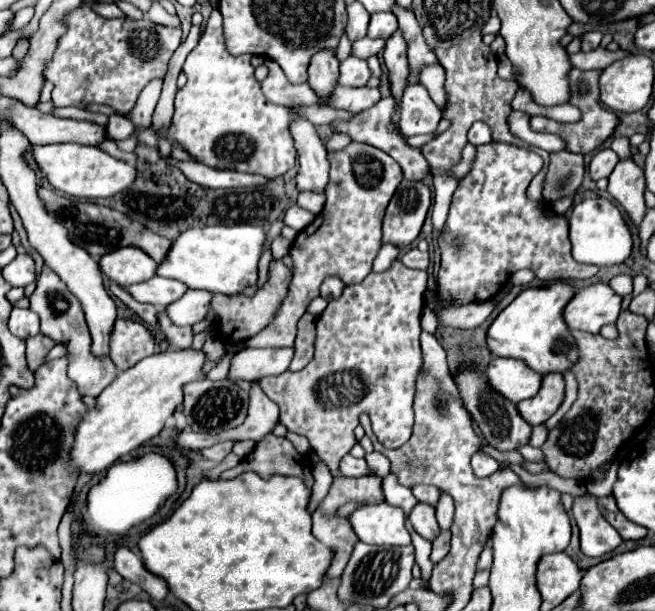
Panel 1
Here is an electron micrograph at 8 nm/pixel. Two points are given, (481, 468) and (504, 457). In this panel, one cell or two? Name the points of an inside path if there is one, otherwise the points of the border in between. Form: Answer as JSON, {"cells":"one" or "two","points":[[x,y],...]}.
{"cells":"two","points":[[479,450],[484,451],[484,453],[490,455],[491,457],[494,457],[499,463],[501,463],[501,465]]}

